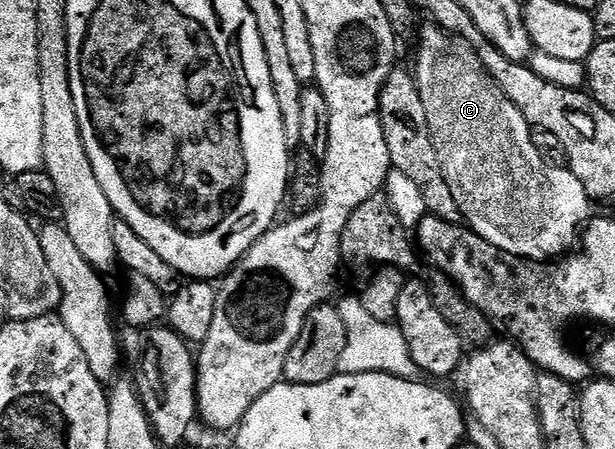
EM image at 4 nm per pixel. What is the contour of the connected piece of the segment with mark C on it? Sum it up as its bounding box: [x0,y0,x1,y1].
[414,22,594,262]

